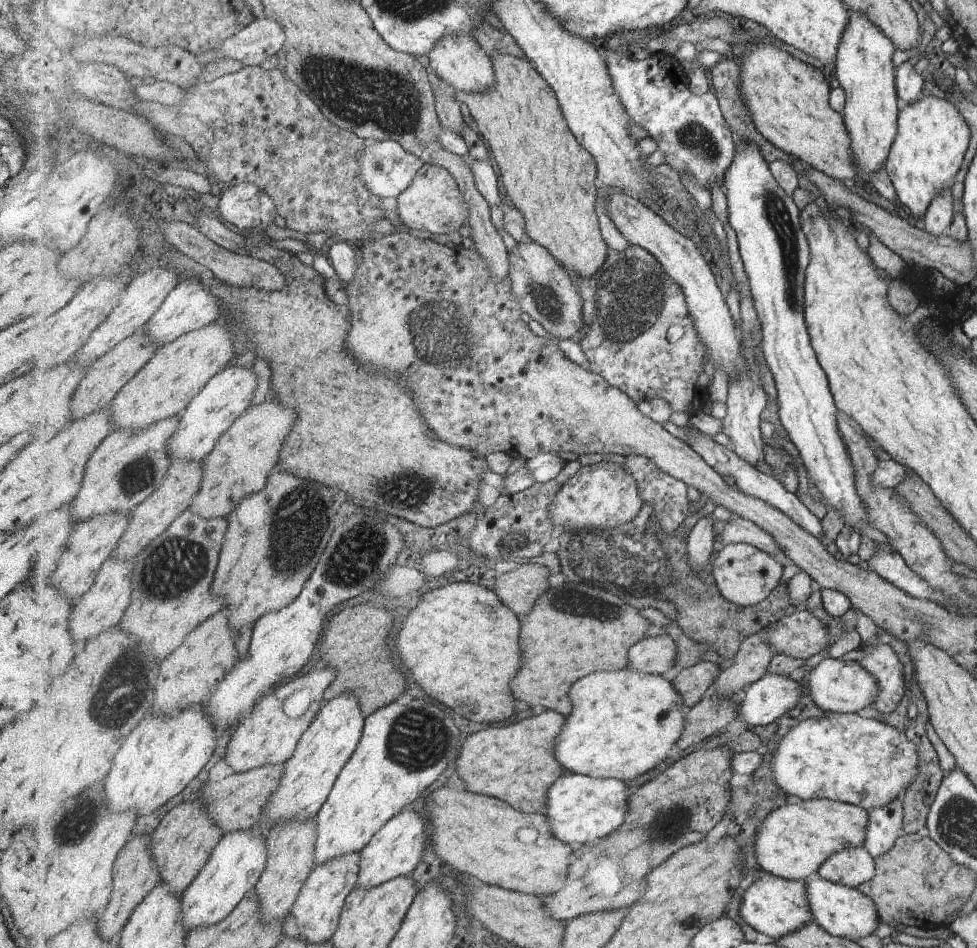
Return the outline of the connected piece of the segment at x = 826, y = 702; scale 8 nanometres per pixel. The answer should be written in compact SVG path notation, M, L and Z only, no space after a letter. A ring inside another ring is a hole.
M825 658L805 677L804 690L823 712L857 713L869 708L880 694L879 681L857 661Z

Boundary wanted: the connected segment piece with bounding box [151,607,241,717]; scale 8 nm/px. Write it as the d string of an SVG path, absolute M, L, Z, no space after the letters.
M223 608L216 616L197 626L187 636L184 644L161 662L161 672L156 679L155 700L151 708L153 715L169 717L203 704L233 669L239 660L235 640L241 631L232 628L229 618L230 609Z

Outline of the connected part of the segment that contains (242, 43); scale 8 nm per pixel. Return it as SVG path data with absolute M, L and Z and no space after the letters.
M268 17L255 19L241 33L237 32L218 49L194 55L200 65L218 59L234 59L242 65L258 65L284 49L287 40L286 29Z

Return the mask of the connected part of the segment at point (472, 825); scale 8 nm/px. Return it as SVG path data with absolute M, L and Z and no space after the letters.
M450 786L427 793L425 798L424 809L432 826L431 842L440 863L447 863L463 876L476 877L483 883L541 898L553 895L565 886L574 847L552 834L552 824L545 812L524 814L496 797L473 793L466 788L457 792Z

